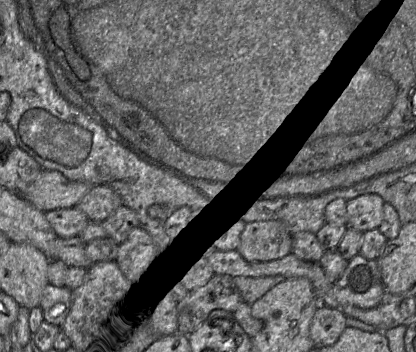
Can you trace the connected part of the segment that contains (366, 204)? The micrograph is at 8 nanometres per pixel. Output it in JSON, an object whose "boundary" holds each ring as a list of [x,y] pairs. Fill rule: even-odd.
{"boundary":[[[375,193],[348,200],[346,226],[362,233],[379,229],[384,217],[384,204],[384,199]]]}

